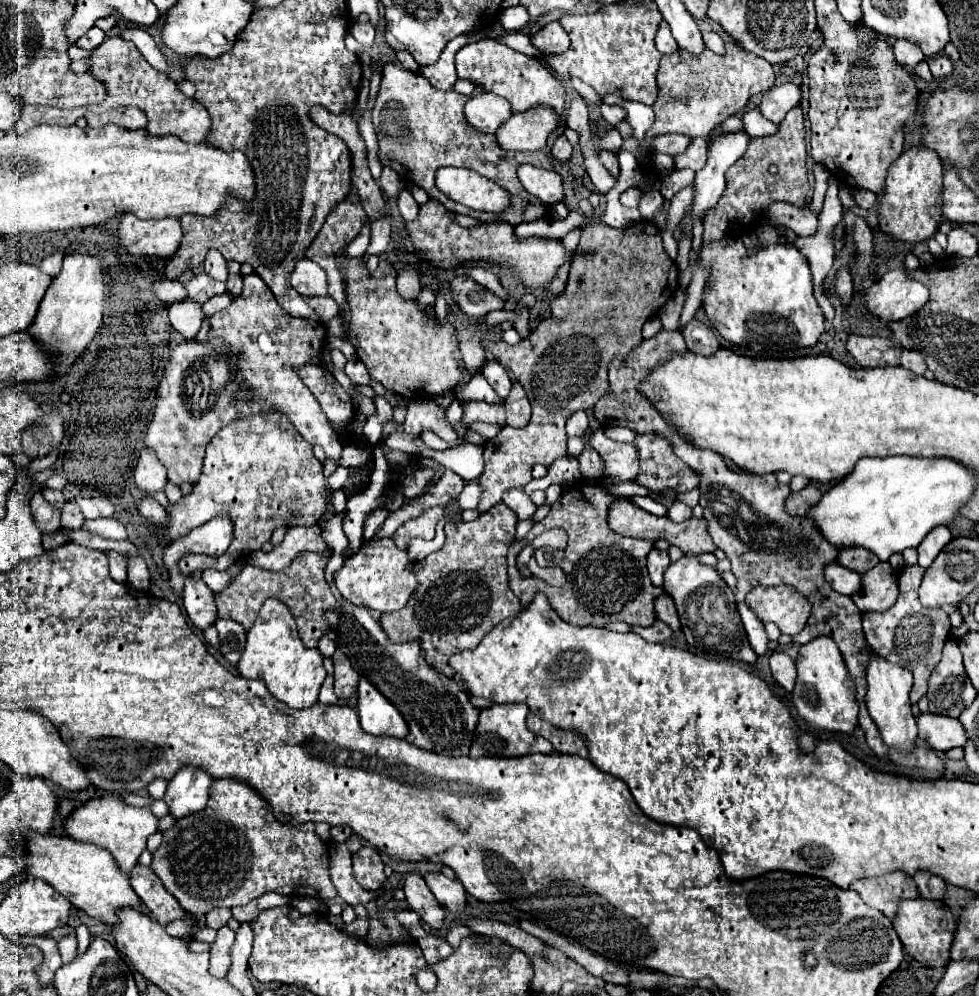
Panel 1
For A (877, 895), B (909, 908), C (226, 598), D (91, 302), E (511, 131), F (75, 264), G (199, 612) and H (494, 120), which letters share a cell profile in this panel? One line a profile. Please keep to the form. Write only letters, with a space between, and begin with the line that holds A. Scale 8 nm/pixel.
A
B
C
D F
E
G
H

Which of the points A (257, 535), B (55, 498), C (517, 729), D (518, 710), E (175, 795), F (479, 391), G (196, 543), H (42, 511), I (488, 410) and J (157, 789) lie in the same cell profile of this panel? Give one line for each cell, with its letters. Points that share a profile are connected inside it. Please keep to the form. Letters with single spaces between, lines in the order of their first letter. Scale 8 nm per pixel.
A
B
C D
E
F
G
H
I
J

